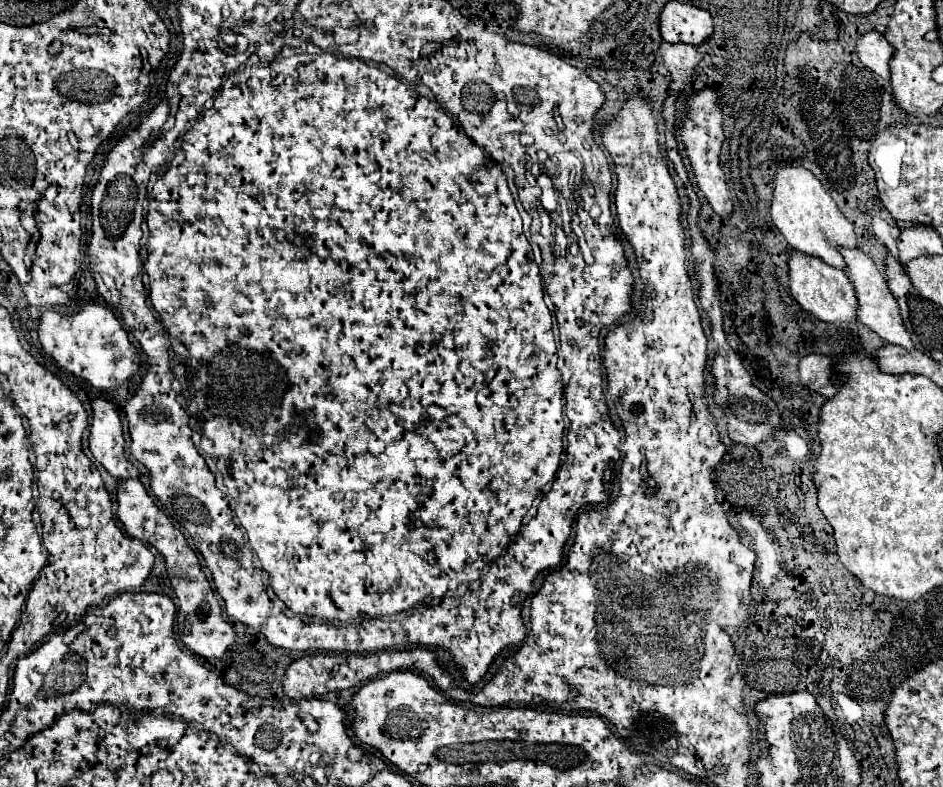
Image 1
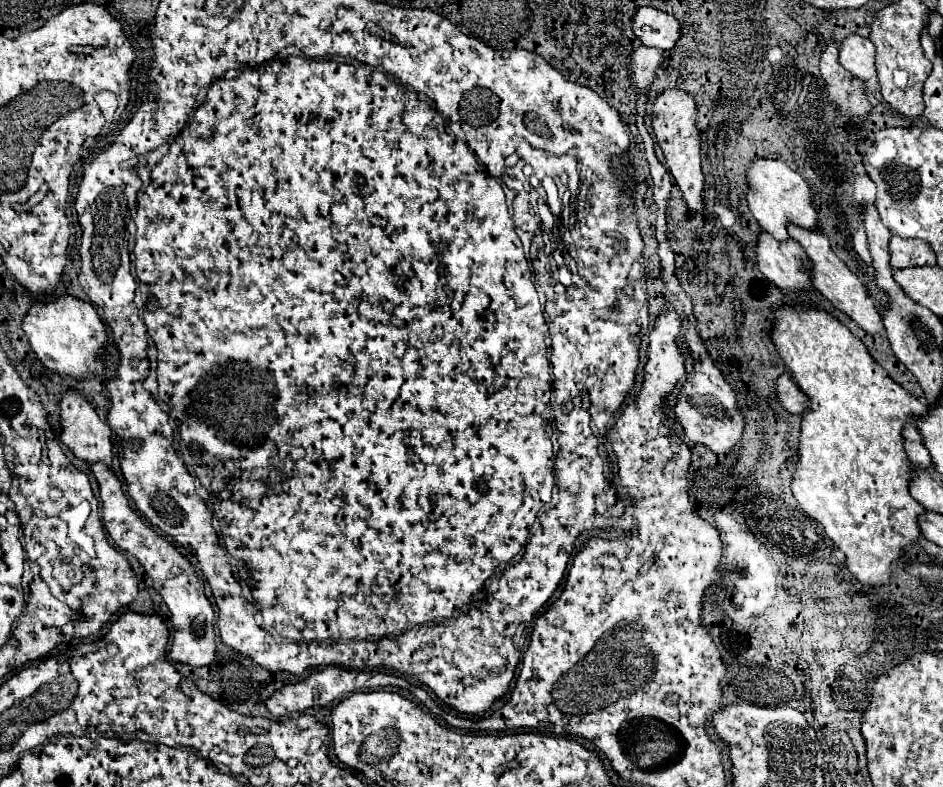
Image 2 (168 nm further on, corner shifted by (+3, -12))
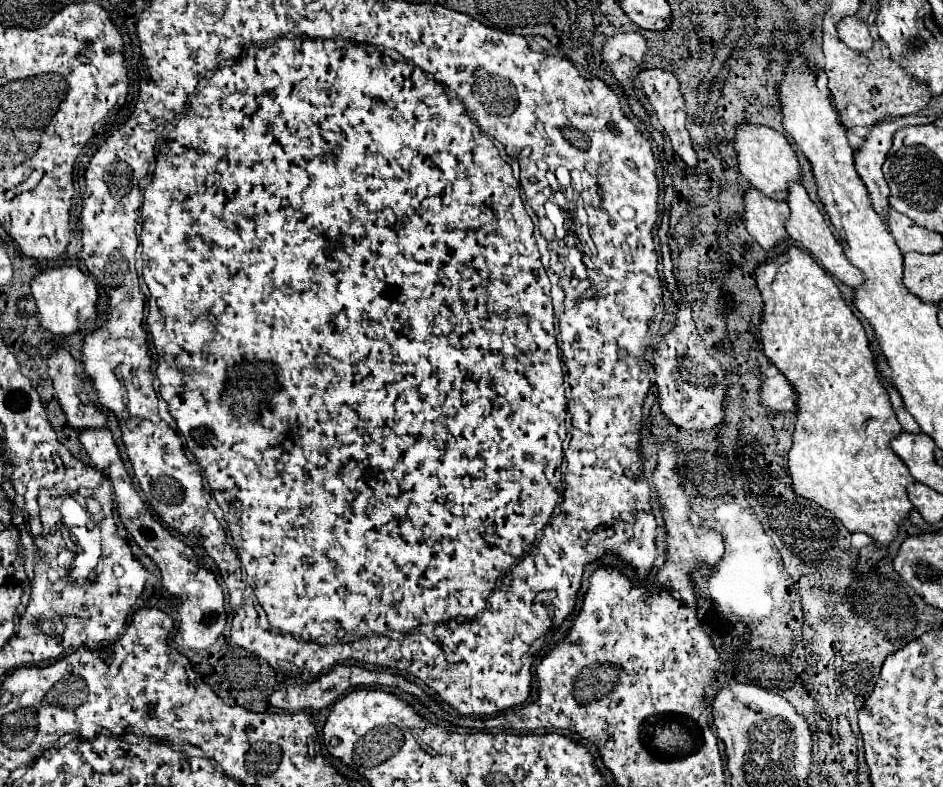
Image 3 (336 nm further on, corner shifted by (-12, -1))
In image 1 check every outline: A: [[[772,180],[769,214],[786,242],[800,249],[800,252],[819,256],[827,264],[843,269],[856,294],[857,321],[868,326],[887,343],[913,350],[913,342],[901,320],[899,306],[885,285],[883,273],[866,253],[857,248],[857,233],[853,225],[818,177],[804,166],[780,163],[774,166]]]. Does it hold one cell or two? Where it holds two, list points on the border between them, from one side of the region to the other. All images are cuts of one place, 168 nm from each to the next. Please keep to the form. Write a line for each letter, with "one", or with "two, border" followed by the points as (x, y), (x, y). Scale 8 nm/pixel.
A: two, border (856, 247), (841, 246), (838, 249), (843, 258), (843, 269)

